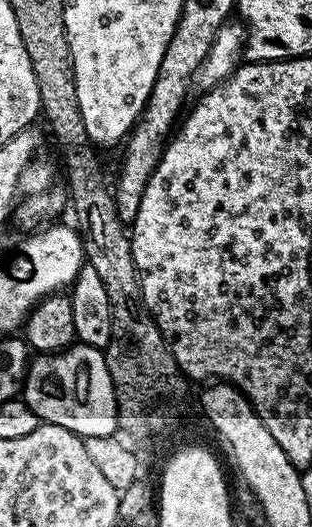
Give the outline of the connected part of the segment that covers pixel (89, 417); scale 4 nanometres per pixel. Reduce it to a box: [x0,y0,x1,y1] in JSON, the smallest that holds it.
[22,343,119,437]

